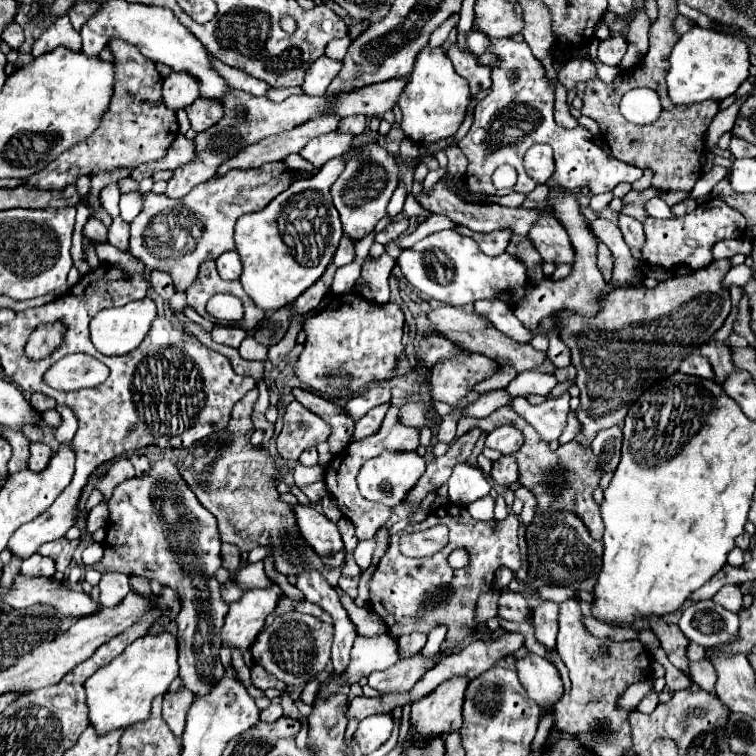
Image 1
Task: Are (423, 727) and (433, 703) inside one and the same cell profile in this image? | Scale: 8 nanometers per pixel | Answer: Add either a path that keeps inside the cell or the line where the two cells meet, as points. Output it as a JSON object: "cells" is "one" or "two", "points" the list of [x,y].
{"cells":"one","points":[[428,715]]}

